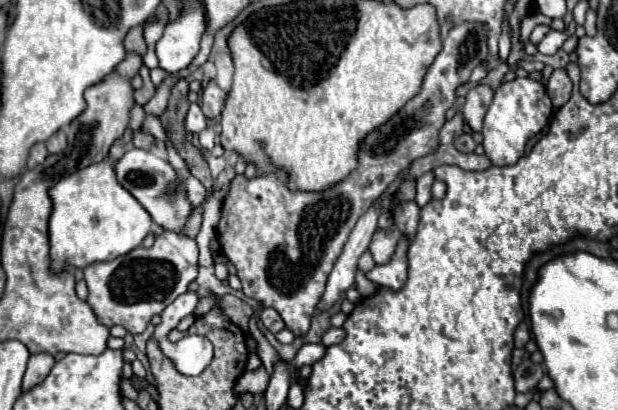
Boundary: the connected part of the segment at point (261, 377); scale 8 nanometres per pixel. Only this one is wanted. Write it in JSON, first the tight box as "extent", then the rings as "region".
{"extent":[238,367,270,393],"region":[[[264,367],[256,371],[244,371],[242,377],[238,379],[240,391],[244,393],[264,393],[268,389],[268,381],[270,381],[270,375],[266,373]]]}

